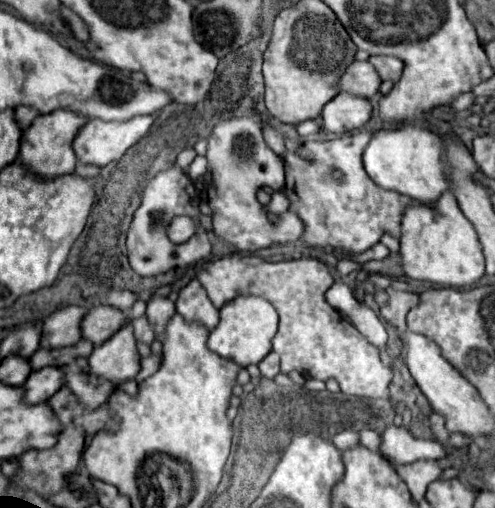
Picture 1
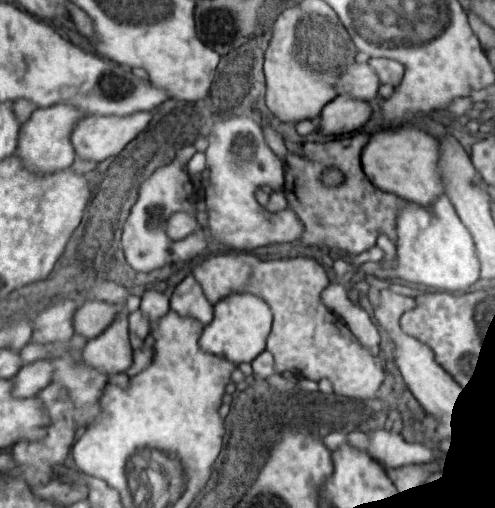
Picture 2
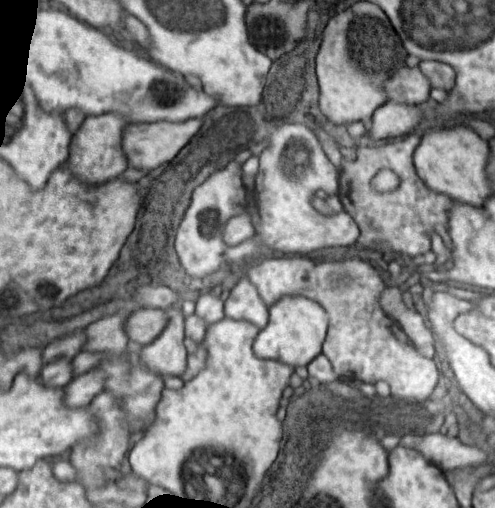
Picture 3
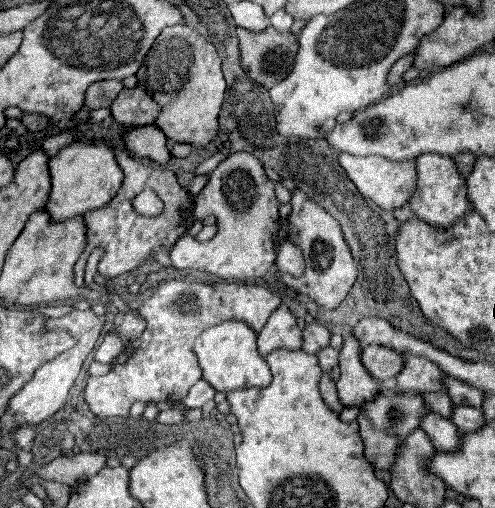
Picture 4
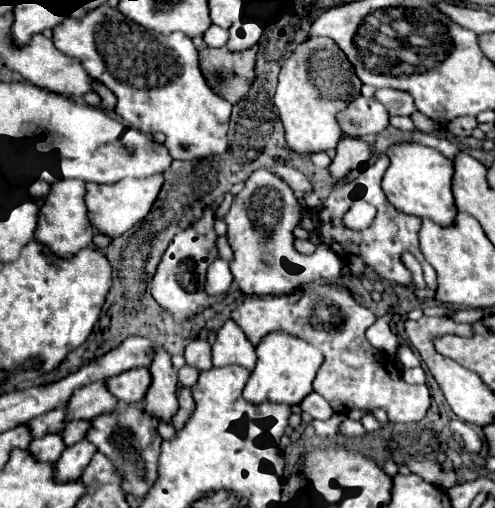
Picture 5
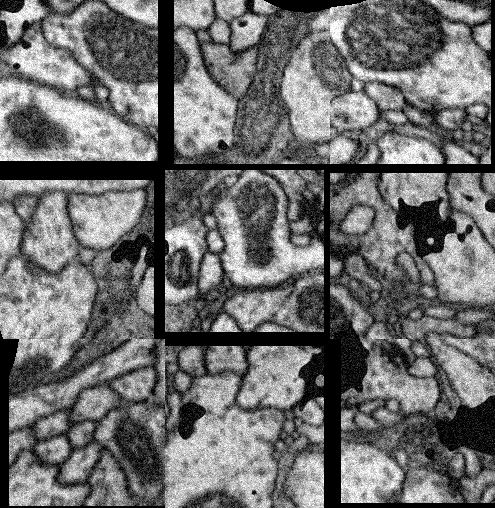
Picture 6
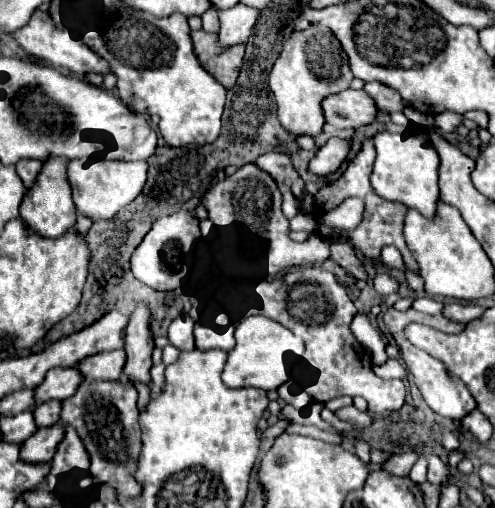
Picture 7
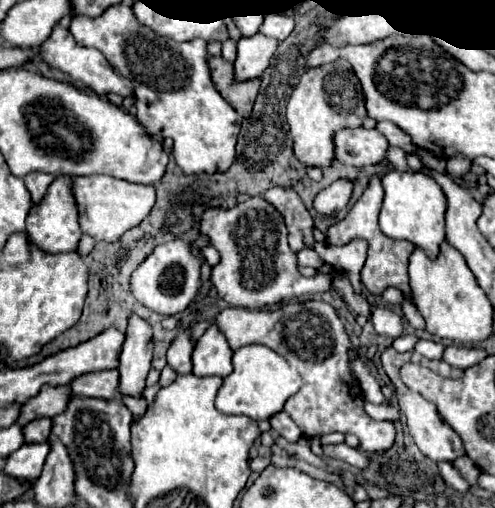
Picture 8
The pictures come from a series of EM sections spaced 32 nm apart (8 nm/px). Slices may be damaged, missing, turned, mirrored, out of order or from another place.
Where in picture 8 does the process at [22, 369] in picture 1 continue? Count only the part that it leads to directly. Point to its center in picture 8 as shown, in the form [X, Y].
[2, 443]

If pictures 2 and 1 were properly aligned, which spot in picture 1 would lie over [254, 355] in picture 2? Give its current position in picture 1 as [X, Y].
[261, 356]

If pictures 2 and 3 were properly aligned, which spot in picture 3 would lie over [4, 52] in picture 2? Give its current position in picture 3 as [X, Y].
[56, 59]

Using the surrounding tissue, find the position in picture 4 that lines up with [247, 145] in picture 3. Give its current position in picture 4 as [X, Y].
[288, 175]

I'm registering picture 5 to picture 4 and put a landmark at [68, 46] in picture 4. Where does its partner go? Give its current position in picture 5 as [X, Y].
[429, 52]

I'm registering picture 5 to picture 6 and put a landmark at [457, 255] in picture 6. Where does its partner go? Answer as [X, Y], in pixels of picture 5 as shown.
[459, 254]

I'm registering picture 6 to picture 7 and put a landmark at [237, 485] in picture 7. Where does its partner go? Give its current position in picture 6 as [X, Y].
[258, 506]

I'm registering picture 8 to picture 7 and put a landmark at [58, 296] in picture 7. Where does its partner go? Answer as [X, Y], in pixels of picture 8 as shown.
[59, 311]

